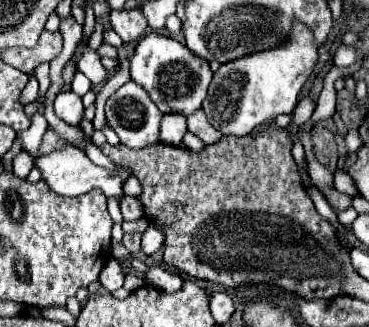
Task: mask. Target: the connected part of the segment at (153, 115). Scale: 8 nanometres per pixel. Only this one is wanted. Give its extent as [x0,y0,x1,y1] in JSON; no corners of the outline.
[106,81,164,149]

